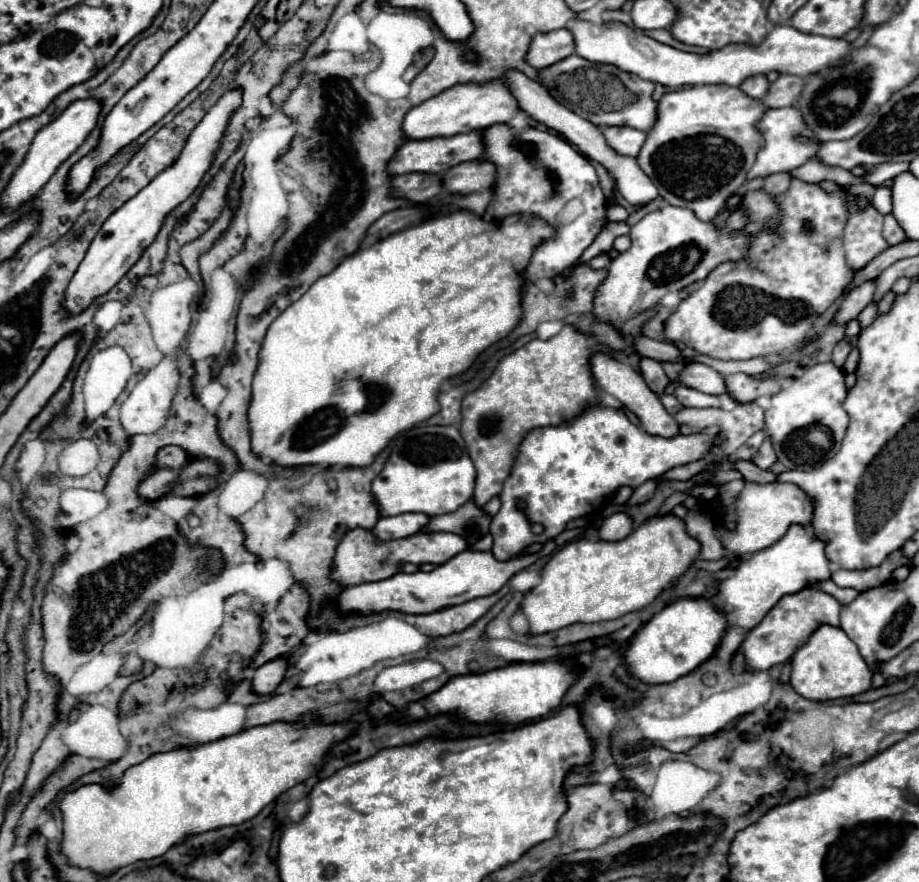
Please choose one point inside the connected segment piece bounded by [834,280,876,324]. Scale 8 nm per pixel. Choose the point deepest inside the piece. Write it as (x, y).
(859, 297)

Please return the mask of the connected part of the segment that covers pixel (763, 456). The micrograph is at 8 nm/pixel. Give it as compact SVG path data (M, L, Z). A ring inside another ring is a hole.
M766 438L766 440L762 442L758 454L754 456L754 464L756 464L758 468L762 468L762 470L768 470L776 460L778 460L778 458L776 458L776 452L774 452L774 448L772 448L772 442L770 442L770 438Z

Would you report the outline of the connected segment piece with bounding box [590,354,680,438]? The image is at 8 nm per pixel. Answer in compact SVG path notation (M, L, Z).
M594 354L592 356L592 374L596 378L596 384L602 386L604 392L612 394L614 398L618 398L628 410L632 410L640 422L642 422L642 428L652 434L652 436L662 436L662 438L674 438L680 434L680 424L674 420L674 416L670 416L666 412L666 408L662 406L660 398L646 386L644 378L640 374L636 374L626 362L622 360L614 360L612 356L608 354Z

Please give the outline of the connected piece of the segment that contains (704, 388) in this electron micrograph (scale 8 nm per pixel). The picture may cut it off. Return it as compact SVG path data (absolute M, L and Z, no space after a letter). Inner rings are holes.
M690 362L684 366L684 370L680 372L680 382L684 386L692 386L694 390L700 390L704 394L726 394L726 382L724 376L720 372L716 372L714 368L706 366L706 364L698 364L698 362Z

